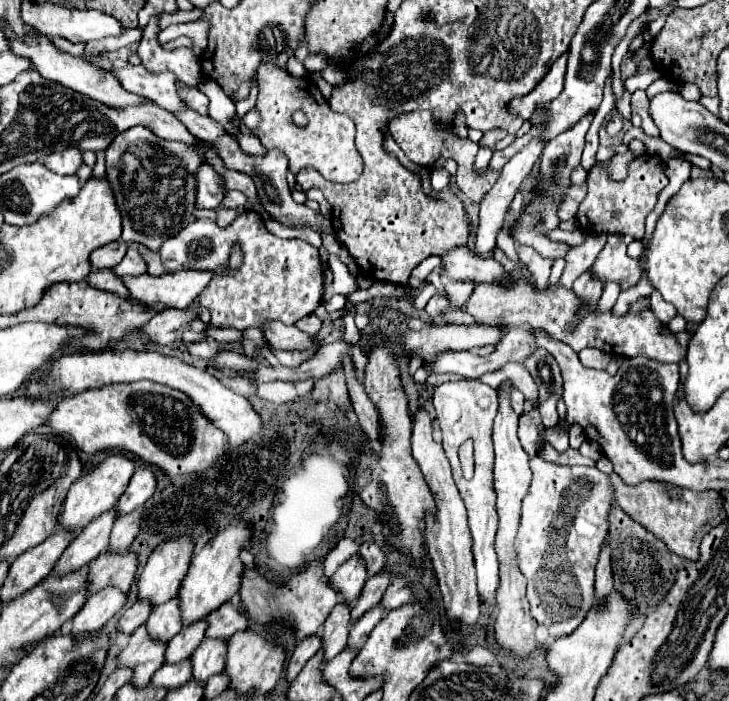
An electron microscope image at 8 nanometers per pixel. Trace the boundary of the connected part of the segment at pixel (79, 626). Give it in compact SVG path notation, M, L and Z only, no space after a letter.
M113 586L91 594L85 606L79 610L79 614L75 614L71 622L71 636L77 638L79 634L101 630L109 622L109 618L113 618L123 608L125 600L127 594Z

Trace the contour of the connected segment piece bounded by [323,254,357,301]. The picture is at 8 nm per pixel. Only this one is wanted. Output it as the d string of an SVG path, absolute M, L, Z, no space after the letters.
M329 254L329 270L333 272L333 282L324 286L323 300L329 300L331 296L341 294L347 296L357 290L357 278L349 274L347 266L341 262L339 256Z

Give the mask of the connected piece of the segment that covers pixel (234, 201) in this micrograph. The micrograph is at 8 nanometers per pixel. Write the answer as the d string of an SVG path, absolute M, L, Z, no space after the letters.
M231 190L225 194L224 199L220 203L220 208L237 208L244 206L247 202L247 197L238 190Z

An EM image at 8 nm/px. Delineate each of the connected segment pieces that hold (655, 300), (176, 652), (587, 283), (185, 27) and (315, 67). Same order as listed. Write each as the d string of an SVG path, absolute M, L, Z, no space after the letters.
M657 290L651 292L649 300L651 300L651 308L653 308L653 312L655 312L655 314L665 322L665 324L675 316L677 310L675 310L669 302L663 302L663 296L661 296Z
M207 620L193 622L191 626L183 626L179 634L175 634L167 646L167 662L181 662L183 658L191 656L193 650L201 644L205 638L207 630Z
M583 272L583 274L573 282L573 292L575 292L581 300L589 302L587 308L591 308L593 304L599 302L599 298L601 298L601 294L603 294L603 288L605 288L603 282L601 282L601 280L595 280L595 276L593 276L591 272Z
M197 20L197 22L187 22L187 24L173 24L173 26L167 26L165 30L159 32L159 42L169 42L169 40L175 40L179 36L187 36L191 38L193 46L191 50L201 56L205 46L207 46L207 30L205 30L205 22L203 20Z
M309 54L307 58L305 58L305 62L303 62L303 66L305 66L305 70L309 70L309 72L321 72L327 64L329 64L329 56L325 56L325 54Z

